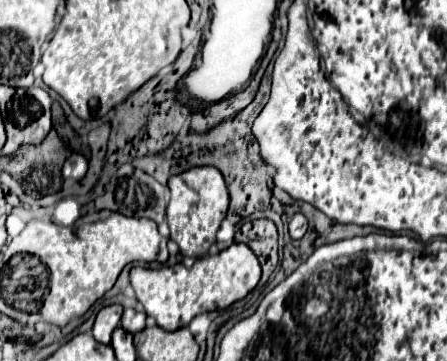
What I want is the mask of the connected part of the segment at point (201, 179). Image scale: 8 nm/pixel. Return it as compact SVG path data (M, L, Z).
M199 166L171 176L169 190L171 200L167 204L167 222L171 228L171 240L179 244L183 256L205 256L215 242L217 230L227 214L229 192L225 186L225 178L213 166Z

